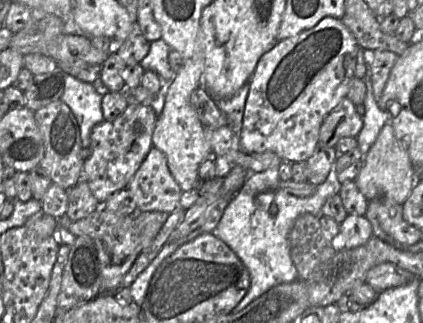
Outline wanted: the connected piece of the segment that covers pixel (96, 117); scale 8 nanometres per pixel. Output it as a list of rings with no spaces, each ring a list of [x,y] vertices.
[[[64,74],[64,79],[65,88],[60,100],[66,103],[75,115],[80,127],[82,147],[88,149],[92,128],[104,121],[101,109],[103,96],[96,91],[92,83],[83,82],[69,74]]]

